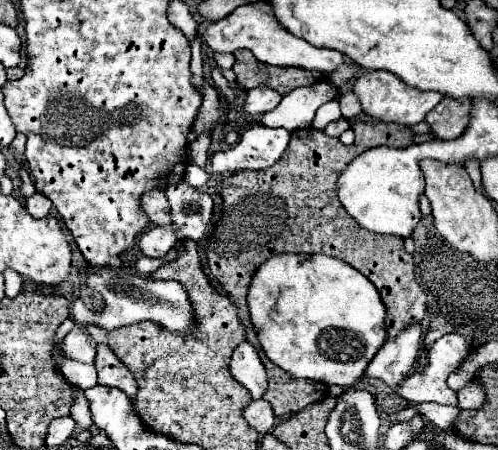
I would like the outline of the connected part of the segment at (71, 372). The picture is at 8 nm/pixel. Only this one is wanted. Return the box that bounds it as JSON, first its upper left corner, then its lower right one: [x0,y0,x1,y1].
[61,354,97,390]

